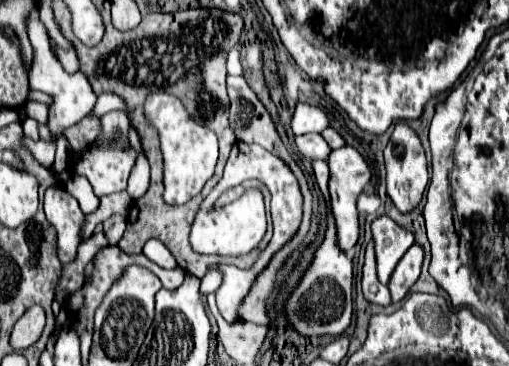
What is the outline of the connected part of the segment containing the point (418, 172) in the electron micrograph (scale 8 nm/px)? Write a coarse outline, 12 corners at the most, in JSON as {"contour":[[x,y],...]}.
{"contour":[[397,123],[385,147],[387,195],[401,213],[429,183],[421,139]]}

